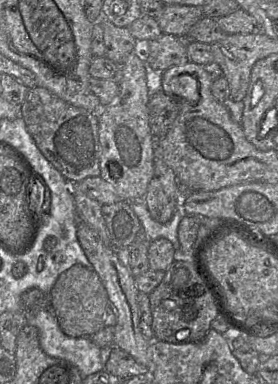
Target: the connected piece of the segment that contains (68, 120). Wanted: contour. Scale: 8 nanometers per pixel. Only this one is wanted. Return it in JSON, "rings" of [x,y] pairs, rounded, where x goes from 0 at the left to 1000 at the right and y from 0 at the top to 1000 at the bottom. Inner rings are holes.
{"rings":[[[144,224],[104,232],[76,297],[140,391],[248,477],[360,458],[353,297],[266,276]]]}

